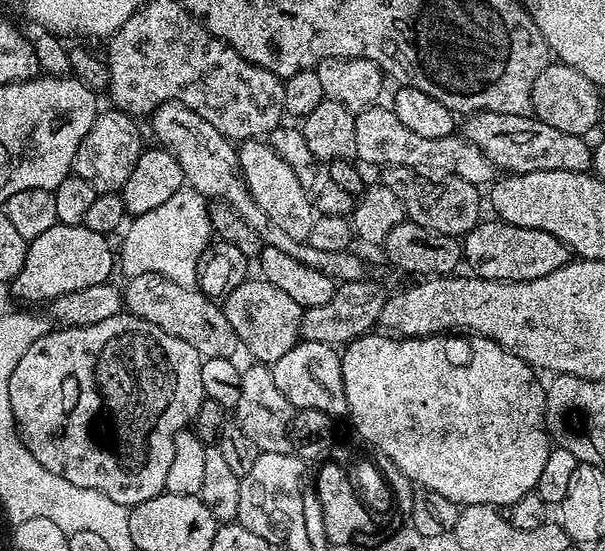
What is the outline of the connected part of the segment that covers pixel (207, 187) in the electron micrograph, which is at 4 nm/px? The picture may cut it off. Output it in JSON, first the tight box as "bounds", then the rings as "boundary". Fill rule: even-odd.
{"bounds":[148,101,363,283],"boundary":[[[168,101],[159,105],[148,120],[152,128],[156,129],[158,143],[165,147],[168,153],[172,153],[176,161],[180,161],[183,180],[207,200],[232,205],[232,209],[236,209],[236,213],[240,213],[240,217],[244,217],[244,221],[248,221],[248,225],[256,229],[265,246],[283,250],[289,256],[296,257],[296,261],[312,265],[312,269],[318,269],[320,273],[332,277],[338,283],[351,283],[363,278],[362,259],[354,255],[353,250],[320,253],[320,249],[312,249],[310,243],[301,243],[288,237],[288,233],[284,233],[284,229],[280,229],[280,225],[276,225],[276,221],[272,221],[272,217],[268,217],[268,213],[264,213],[264,209],[256,205],[238,164],[238,147],[231,140],[225,139],[213,125],[208,125],[208,121],[200,117],[200,113],[188,109],[188,105],[180,105],[180,101]]]}

